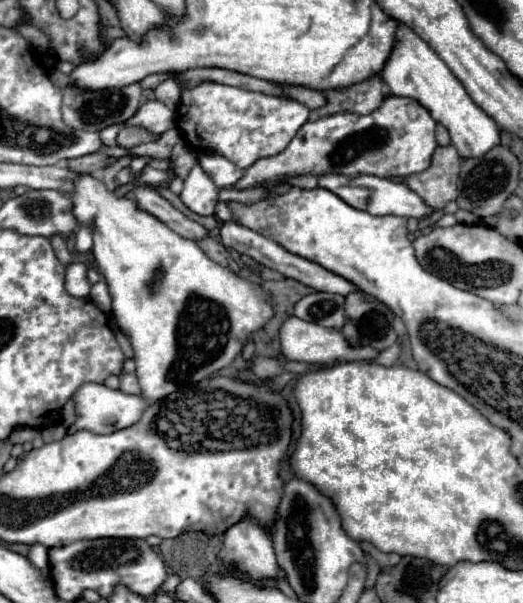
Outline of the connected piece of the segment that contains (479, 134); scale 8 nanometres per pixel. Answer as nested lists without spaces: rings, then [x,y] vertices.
[[[400,23],[396,33],[396,47],[392,49],[384,69],[382,79],[388,83],[392,95],[398,97],[410,97],[418,101],[422,107],[430,111],[430,115],[442,123],[452,139],[452,145],[460,153],[460,157],[478,157],[490,151],[494,145],[500,143],[500,131],[494,119],[490,119],[466,93],[462,83],[456,79],[456,75],[438,59],[438,55],[428,47],[426,41],[422,41],[414,31],[410,31],[406,25]]]

